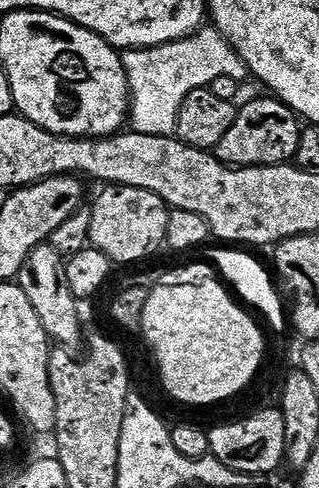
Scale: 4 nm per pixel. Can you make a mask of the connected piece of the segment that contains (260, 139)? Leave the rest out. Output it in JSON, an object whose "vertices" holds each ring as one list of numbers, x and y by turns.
{"vertices":[[264,95,258,101,249,101,237,110,235,123,227,135,219,139,215,156,222,165,248,167,250,165,284,165,297,156,303,128,296,113,272,96]]}

